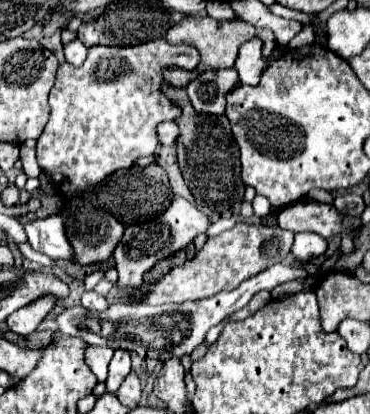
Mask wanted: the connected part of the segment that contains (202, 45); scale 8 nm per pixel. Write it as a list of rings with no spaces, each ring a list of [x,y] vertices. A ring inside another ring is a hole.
[[[185,16],[179,24],[175,24],[169,32],[167,32],[167,42],[183,42],[189,46],[195,46],[201,54],[201,62],[197,66],[197,70],[183,70],[183,68],[171,68],[165,70],[165,80],[169,80],[173,86],[187,86],[187,82],[191,82],[193,78],[197,78],[197,74],[205,72],[205,70],[221,70],[221,68],[231,68],[235,64],[237,58],[237,50],[243,42],[247,42],[249,38],[259,36],[263,40],[263,56],[269,58],[271,50],[275,48],[275,38],[271,34],[271,30],[263,30],[263,28],[255,28],[249,22],[243,20],[215,20],[211,16]]]

